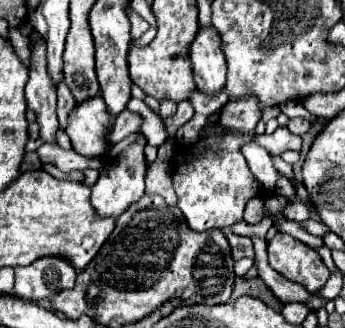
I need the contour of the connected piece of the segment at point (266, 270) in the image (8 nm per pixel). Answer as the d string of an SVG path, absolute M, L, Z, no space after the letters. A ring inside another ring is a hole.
M256 238L254 242L254 250L256 250L256 262L258 262L258 276L270 286L270 290L276 294L276 298L280 298L282 302L306 302L310 304L312 310L320 308L326 304L326 300L312 296L310 292L304 290L304 286L284 278L280 272L276 272L270 264L268 264L268 252L266 252L266 242Z

